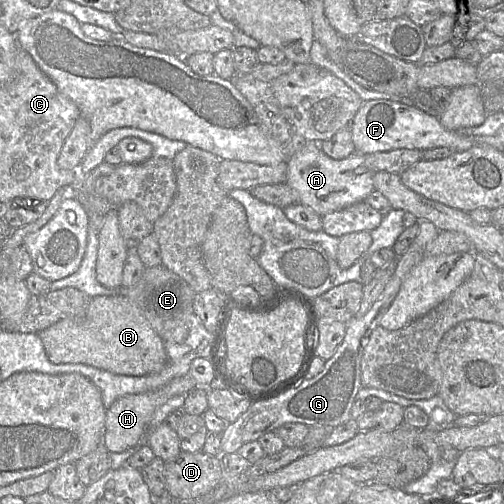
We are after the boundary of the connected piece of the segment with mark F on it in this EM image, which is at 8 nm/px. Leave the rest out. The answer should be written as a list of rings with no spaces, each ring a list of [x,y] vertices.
[[[386,99],[365,101],[349,127],[352,132],[355,153],[361,155],[396,149],[424,151],[438,147],[446,147],[459,152],[468,150],[474,145],[473,137],[464,132],[446,129],[439,118],[423,112],[409,102]]]

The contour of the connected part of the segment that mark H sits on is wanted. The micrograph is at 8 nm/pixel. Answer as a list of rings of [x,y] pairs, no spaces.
[[[189,376],[175,377],[167,384],[141,394],[128,394],[115,400],[106,410],[103,445],[112,453],[123,452],[135,446],[148,432],[148,425],[155,410],[177,395],[186,395],[196,387],[195,381]]]

